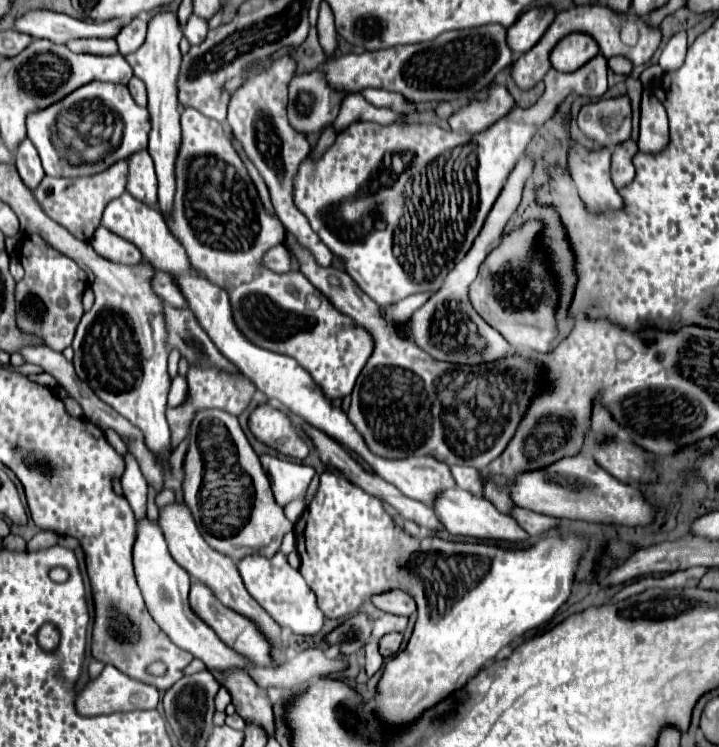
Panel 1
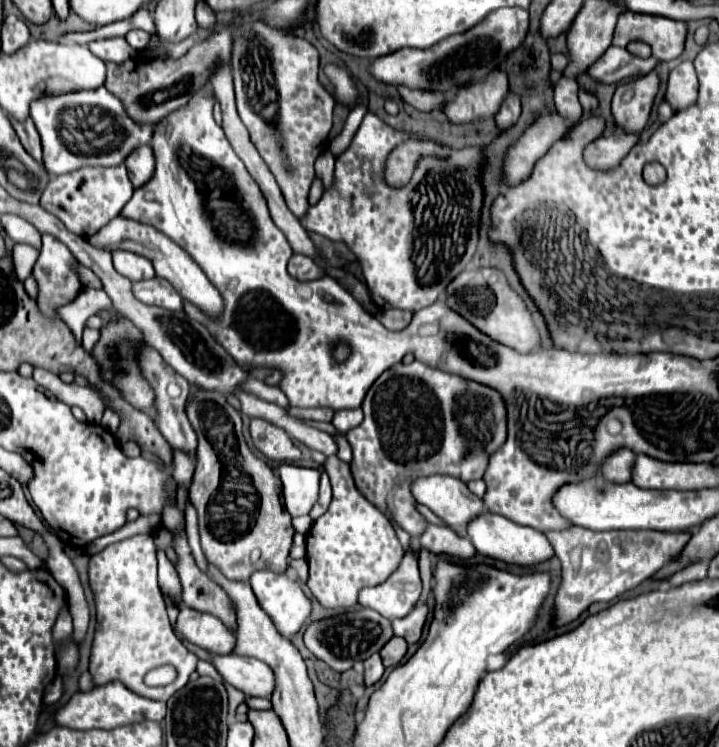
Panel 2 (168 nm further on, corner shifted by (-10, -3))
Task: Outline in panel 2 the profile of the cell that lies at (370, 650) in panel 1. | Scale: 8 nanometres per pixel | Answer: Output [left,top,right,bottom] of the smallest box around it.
[364,654,384,686]

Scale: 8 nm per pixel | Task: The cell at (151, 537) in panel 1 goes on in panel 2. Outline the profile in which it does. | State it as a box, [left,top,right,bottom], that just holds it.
[212,654,276,696]

